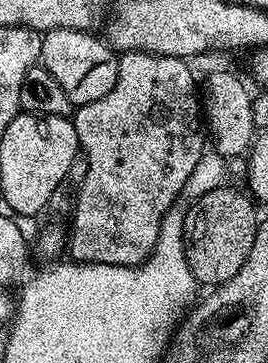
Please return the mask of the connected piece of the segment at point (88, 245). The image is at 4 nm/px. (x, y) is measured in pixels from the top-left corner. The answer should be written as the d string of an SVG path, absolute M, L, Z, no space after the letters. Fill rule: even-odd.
M127 51L119 57L119 74L117 83L113 83L113 91L109 95L101 95L101 99L93 99L93 103L85 103L78 106L73 114L77 139L82 156L87 159L87 174L85 183L78 186L76 202L71 214L71 235L69 237L70 257L74 262L80 264L96 265L141 265L155 250L155 244L162 231L163 220L176 200L183 193L185 181L189 175L193 175L193 167L197 167L197 161L205 152L203 137L205 141L205 121L201 116L201 93L195 90L195 77L186 60L181 57L162 57L156 53L140 53L138 51Z

